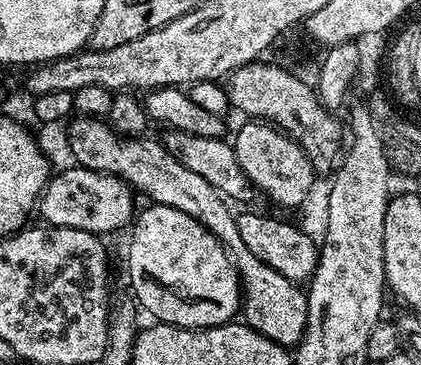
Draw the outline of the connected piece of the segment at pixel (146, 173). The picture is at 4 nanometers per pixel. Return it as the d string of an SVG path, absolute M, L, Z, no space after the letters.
M76 117L67 127L68 151L76 158L73 160L79 166L91 171L103 171L105 175L117 175L119 179L125 179L128 186L141 196L144 194L148 201L178 209L194 217L194 221L214 233L214 237L218 237L218 241L231 255L232 263L240 274L243 322L262 333L262 337L283 347L292 349L299 344L308 320L308 296L305 288L282 277L282 273L270 269L266 261L258 261L258 257L254 257L254 253L246 249L242 236L238 234L237 212L228 208L229 200L218 189L214 189L210 181L198 177L198 173L193 173L191 169L186 169L182 161L175 159L165 149L159 138L125 137L113 129L111 122L100 117Z

